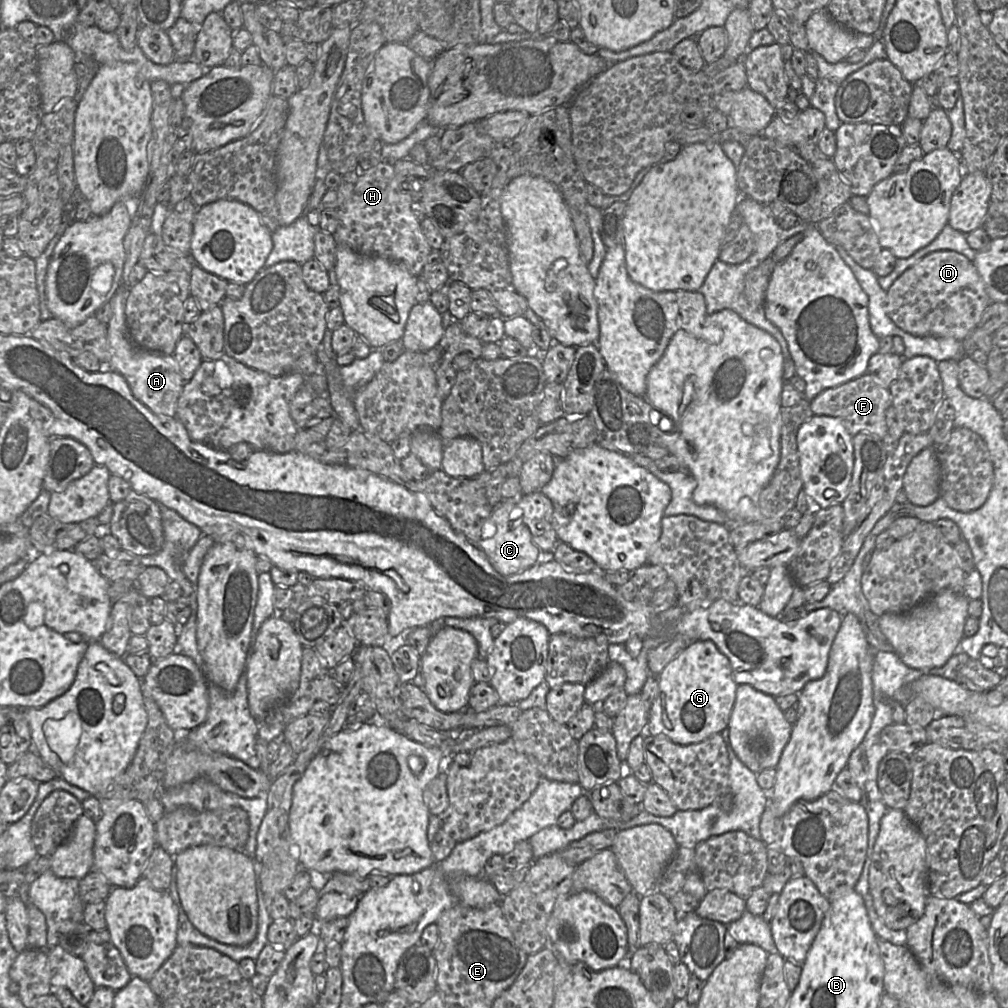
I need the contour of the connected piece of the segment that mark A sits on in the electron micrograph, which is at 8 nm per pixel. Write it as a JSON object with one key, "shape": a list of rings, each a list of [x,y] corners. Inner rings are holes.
{"shape":[[[122,285],[115,295],[109,300],[112,307],[112,316],[107,324],[107,328],[111,358],[108,363],[108,367],[105,368],[109,368],[110,370],[120,373],[127,381],[133,396],[153,413],[157,415],[175,417],[177,402],[185,382],[183,381],[173,355],[162,355],[143,350],[137,347],[130,339],[125,316],[127,293],[128,289]]]}

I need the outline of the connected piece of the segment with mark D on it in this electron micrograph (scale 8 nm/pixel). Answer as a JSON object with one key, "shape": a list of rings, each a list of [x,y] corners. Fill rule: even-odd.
{"shape":[[[939,250],[924,256],[892,283],[887,291],[886,313],[912,335],[962,341],[975,329],[991,302],[972,261],[956,251]]]}

